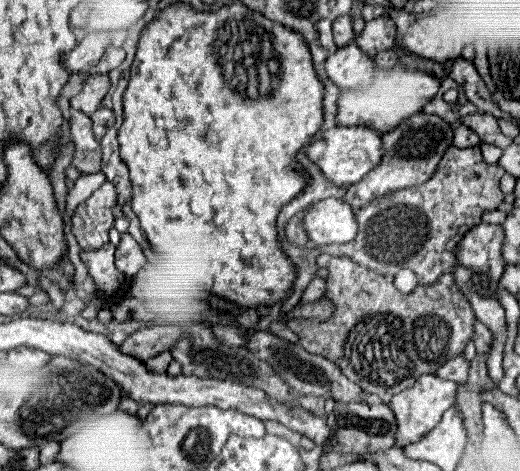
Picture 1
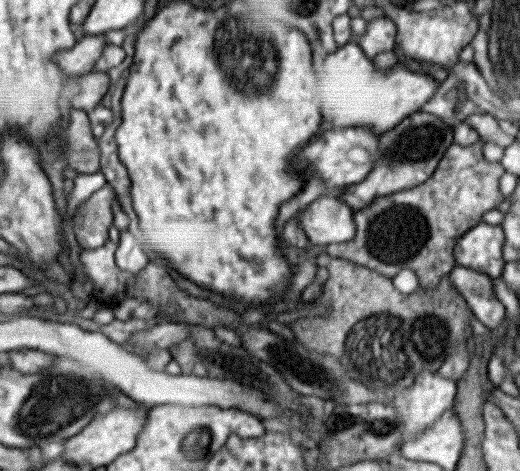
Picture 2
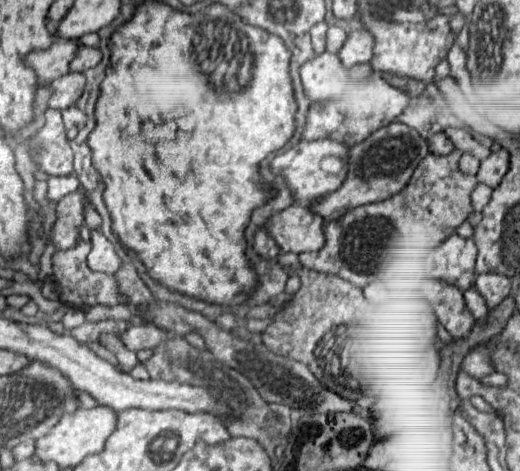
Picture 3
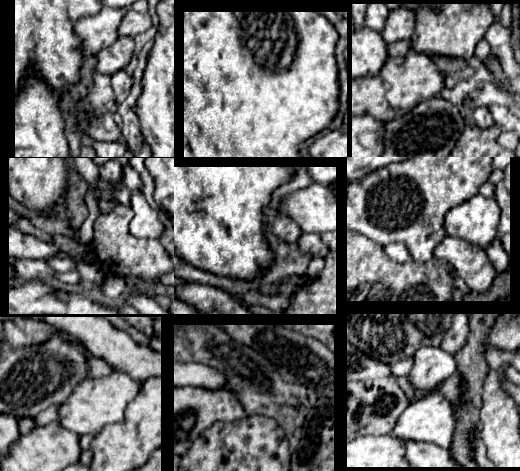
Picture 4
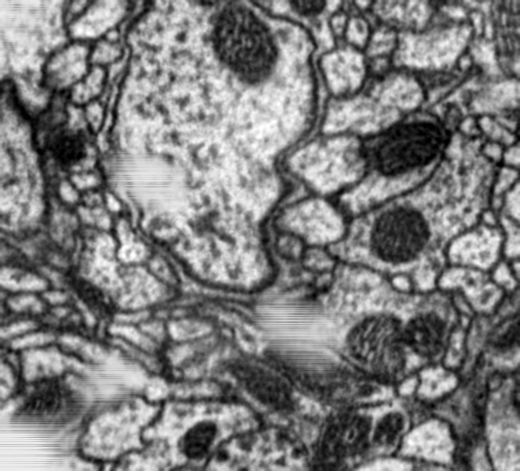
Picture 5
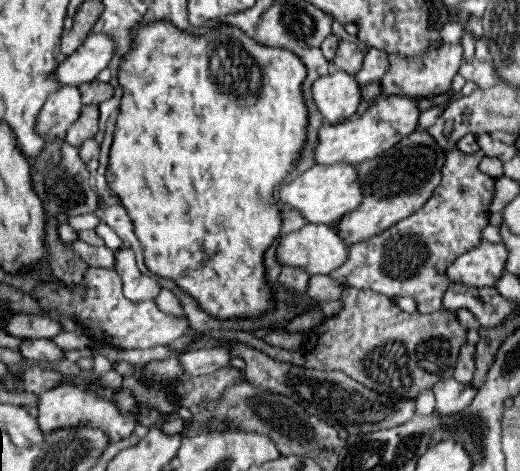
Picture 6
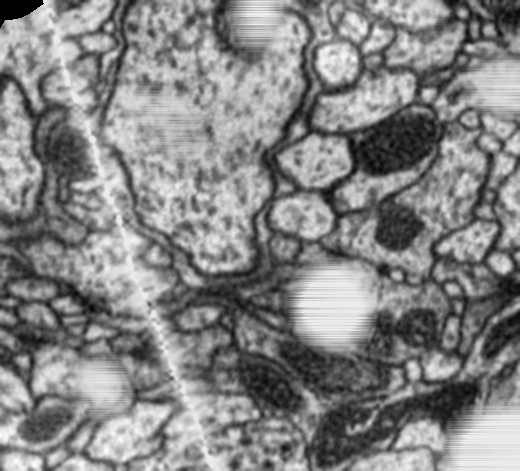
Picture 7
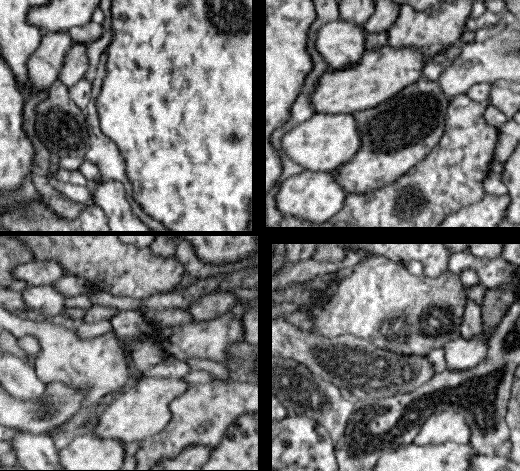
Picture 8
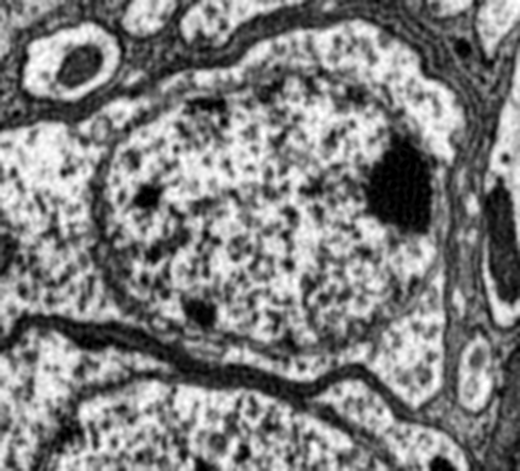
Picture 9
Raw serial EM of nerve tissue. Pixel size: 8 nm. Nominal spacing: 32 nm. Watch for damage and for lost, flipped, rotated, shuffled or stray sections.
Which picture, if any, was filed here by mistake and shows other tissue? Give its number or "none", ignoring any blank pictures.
9

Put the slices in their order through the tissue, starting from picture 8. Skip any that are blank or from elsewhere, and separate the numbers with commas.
8, 7, 6, 5, 4, 3, 2, 1

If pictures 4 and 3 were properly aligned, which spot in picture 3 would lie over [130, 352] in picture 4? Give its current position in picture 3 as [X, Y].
[112, 382]

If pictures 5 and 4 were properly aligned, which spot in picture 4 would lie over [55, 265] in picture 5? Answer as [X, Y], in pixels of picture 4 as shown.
[68, 232]

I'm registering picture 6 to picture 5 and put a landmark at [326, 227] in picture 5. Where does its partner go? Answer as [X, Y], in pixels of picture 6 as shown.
[330, 253]

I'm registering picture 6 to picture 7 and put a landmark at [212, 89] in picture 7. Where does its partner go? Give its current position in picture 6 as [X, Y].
[210, 130]

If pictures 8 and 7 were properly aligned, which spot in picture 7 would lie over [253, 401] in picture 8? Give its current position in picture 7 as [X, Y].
[243, 412]

